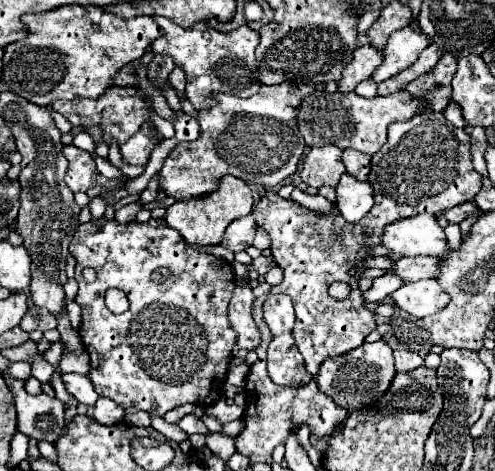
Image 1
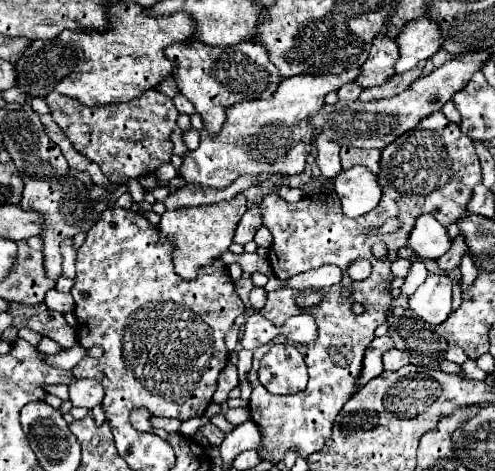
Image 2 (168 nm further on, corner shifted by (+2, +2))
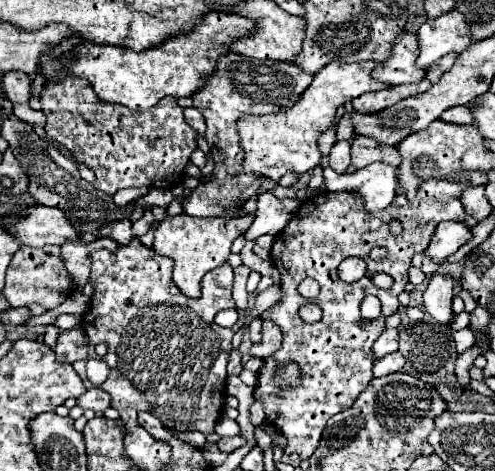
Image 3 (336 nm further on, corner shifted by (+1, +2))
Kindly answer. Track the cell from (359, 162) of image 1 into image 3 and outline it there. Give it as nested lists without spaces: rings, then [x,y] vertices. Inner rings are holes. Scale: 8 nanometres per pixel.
[[[357,136],[351,142],[351,164],[355,168],[363,168],[363,166],[373,164],[373,162],[385,162],[391,166],[399,166],[401,156],[395,150],[395,146],[385,146],[385,144],[375,142],[373,138]]]

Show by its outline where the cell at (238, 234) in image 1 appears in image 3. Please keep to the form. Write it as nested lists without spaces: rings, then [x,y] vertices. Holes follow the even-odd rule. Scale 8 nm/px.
[[[263,192],[257,196],[257,212],[253,224],[243,232],[245,240],[257,240],[263,234],[277,236],[281,228],[289,222],[291,212],[287,212],[279,198],[275,198],[271,192]]]

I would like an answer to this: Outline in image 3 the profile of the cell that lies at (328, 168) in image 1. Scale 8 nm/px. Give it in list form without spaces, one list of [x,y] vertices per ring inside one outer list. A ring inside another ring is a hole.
[[[337,140],[331,148],[329,154],[329,166],[337,172],[337,174],[345,174],[347,166],[351,160],[351,152],[349,152],[349,140]]]

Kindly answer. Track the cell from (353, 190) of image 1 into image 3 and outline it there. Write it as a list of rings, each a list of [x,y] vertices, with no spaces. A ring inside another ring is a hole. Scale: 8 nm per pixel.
[[[373,162],[351,174],[337,174],[331,168],[323,170],[327,190],[359,194],[367,212],[385,210],[395,196],[397,168],[381,162]]]

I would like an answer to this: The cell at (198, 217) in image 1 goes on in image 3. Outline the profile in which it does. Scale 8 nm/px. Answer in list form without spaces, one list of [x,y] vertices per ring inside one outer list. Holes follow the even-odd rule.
[[[245,204],[245,216],[237,216],[237,218],[195,218],[189,214],[165,218],[155,232],[153,250],[161,256],[169,256],[175,260],[173,282],[185,296],[197,298],[201,296],[199,282],[205,276],[205,272],[227,262],[233,240],[241,236],[245,228],[249,228],[251,220],[253,220],[251,204]]]

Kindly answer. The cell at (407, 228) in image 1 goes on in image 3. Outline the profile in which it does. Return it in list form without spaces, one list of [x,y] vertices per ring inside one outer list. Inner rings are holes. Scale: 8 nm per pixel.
[[[449,220],[449,222],[439,222],[435,228],[435,234],[425,250],[425,256],[431,258],[433,262],[441,264],[457,252],[459,246],[463,246],[467,240],[471,240],[471,230],[465,226],[465,222],[459,220]]]

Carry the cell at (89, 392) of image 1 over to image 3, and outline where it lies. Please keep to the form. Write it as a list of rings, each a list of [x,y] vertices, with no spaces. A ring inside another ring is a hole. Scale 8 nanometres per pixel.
[[[91,388],[77,398],[77,404],[81,408],[89,408],[93,412],[103,412],[111,404],[111,396],[101,388]]]

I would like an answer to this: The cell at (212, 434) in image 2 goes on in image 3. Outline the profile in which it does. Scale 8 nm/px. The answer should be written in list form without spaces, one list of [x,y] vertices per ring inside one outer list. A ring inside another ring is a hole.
[[[233,436],[233,438],[221,438],[219,442],[217,442],[217,448],[221,450],[221,452],[233,452],[235,448],[239,448],[239,446],[243,446],[247,440],[243,438],[243,436]]]

